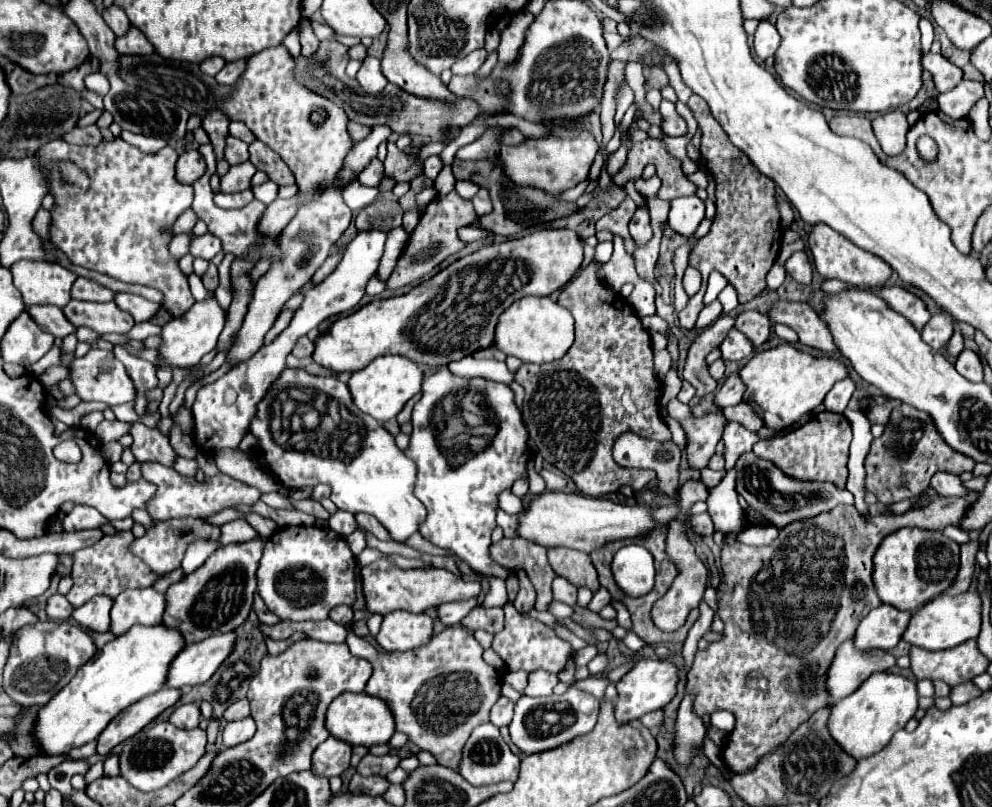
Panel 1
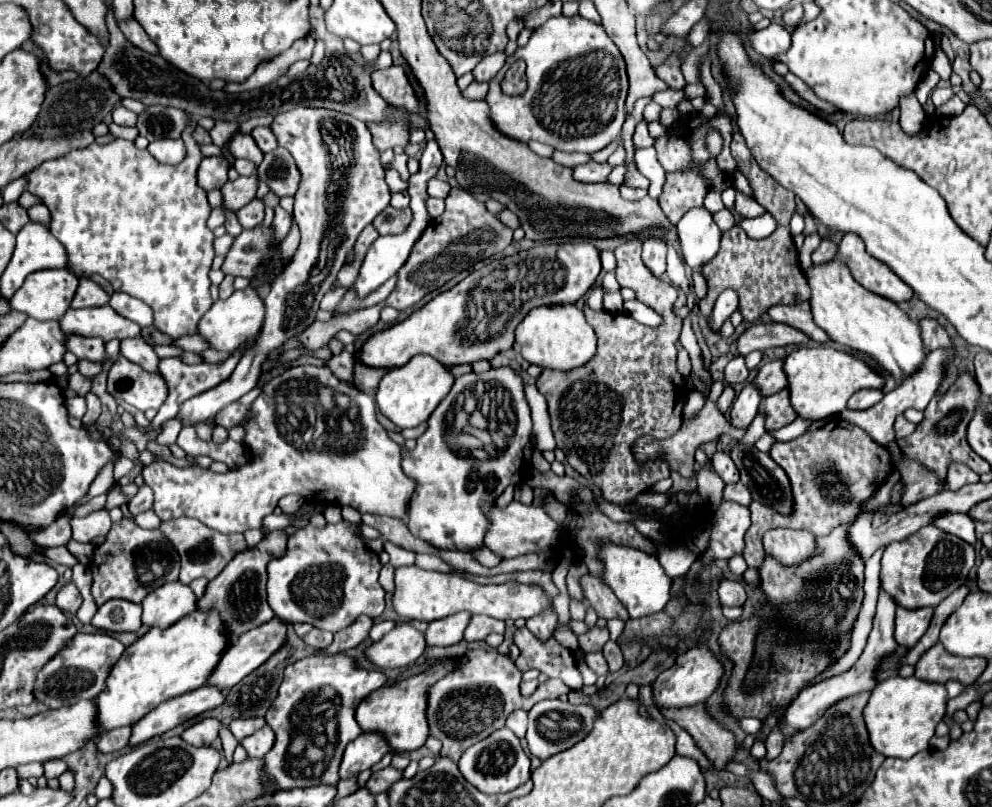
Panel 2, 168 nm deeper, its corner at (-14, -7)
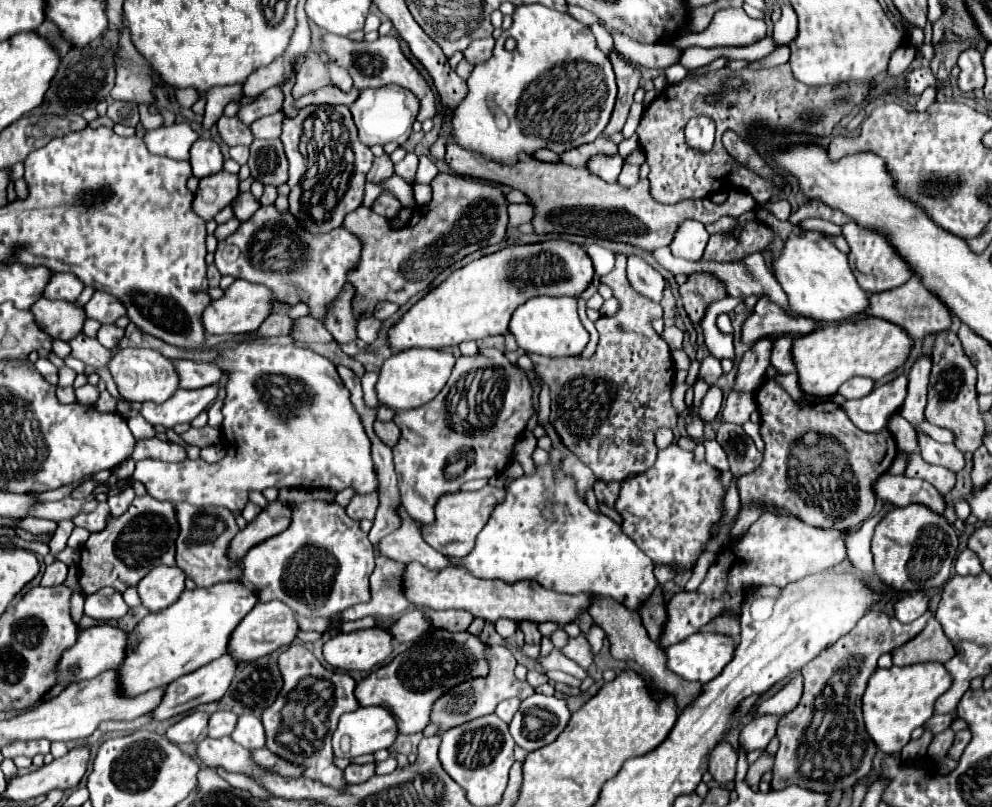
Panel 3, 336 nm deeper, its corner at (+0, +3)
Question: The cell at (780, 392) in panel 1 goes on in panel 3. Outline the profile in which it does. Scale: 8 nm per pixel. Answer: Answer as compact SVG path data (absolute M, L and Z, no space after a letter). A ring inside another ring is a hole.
M857 318L841 324L827 324L819 330L801 336L793 346L793 362L797 366L801 388L807 394L821 398L837 394L839 386L855 376L881 380L883 376L901 368L913 348L913 338L897 324L883 318Z

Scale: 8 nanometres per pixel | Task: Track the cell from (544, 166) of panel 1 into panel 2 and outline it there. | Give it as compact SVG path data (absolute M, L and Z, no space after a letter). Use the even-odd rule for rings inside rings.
M587 162L587 164L579 164L573 168L573 176L579 182L605 182L607 174L611 172L611 166L607 162L599 164L599 162Z

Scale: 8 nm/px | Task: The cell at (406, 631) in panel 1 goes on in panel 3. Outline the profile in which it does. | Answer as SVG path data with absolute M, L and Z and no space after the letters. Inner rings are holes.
M375 626L349 634L335 634L323 644L323 658L341 672L371 670L393 652L393 638L387 628Z

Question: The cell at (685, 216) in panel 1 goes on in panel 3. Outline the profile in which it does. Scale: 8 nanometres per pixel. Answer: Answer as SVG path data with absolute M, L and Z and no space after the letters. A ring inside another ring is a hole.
M687 220L687 222L681 222L669 248L679 258L701 260L707 242L709 242L709 234L707 234L705 226L701 222Z

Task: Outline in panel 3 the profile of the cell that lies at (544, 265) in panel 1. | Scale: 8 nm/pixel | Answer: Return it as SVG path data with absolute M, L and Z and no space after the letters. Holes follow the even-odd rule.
M549 240L541 244L525 244L525 246L509 246L499 252L487 254L479 260L473 260L461 270L455 270L445 282L425 294L389 332L389 344L393 352L401 352L407 348L447 348L457 346L465 340L481 340L487 336L505 334L509 328L511 314L517 306L525 304L533 296L581 296L587 286L593 282L595 268L585 252L583 246L563 242L563 240Z

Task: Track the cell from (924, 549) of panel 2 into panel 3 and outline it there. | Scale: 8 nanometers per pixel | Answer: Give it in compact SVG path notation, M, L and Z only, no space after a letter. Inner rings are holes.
M893 506L875 526L871 552L875 572L885 584L907 592L939 588L949 580L953 560L957 558L957 532L941 514L927 506Z

